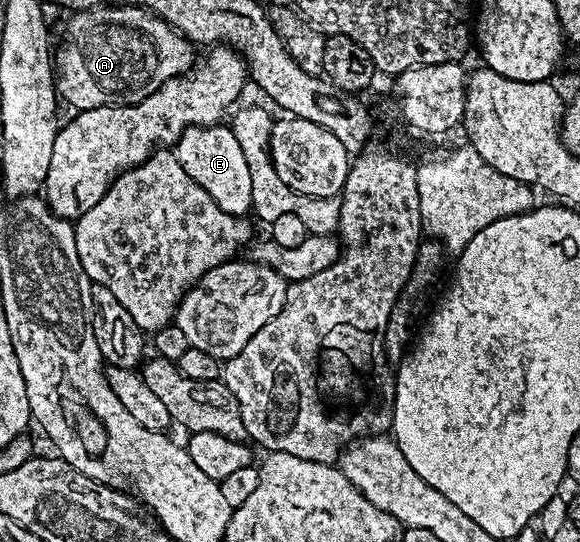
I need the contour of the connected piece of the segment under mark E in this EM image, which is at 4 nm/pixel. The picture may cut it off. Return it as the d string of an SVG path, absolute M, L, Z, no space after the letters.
M226 124L213 126L190 126L173 147L172 152L180 160L180 168L216 200L224 212L246 216L251 213L253 172L248 168L248 160L244 156L244 148L240 148L240 140L236 140L233 129Z

